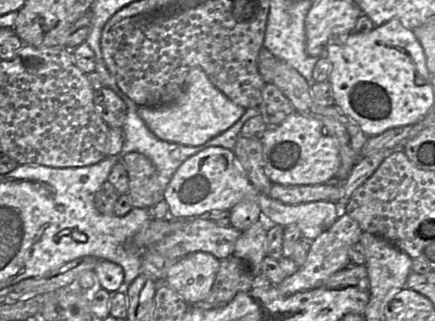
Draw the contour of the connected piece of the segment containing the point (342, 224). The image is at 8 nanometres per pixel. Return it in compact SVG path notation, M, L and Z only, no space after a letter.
M344 212L329 229L311 242L305 263L294 274L276 285L278 290L283 295L292 295L320 287L331 275L352 264L348 250L350 246L360 241L362 233L359 224Z

